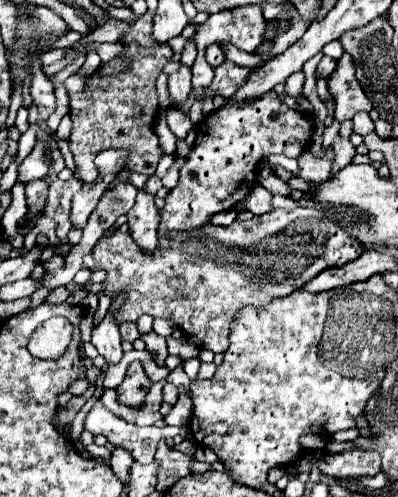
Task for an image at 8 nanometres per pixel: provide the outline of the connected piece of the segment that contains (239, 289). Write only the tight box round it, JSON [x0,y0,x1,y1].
[92,208,364,354]

